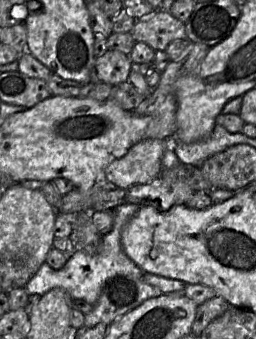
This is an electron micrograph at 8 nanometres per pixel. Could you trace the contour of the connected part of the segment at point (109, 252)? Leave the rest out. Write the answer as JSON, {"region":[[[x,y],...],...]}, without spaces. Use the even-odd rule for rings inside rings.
{"region":[[[126,202],[116,206],[112,210],[114,215],[112,230],[102,236],[100,249],[97,253],[89,254],[83,250],[76,250],[75,253],[69,257],[65,266],[59,270],[51,268],[44,262],[34,277],[25,285],[24,289],[27,294],[42,296],[54,288],[61,288],[71,296],[73,301],[82,299],[93,306],[97,303],[106,282],[116,276],[141,278],[145,283],[159,288],[163,294],[183,293],[186,286],[184,282],[143,272],[123,250],[121,244],[122,229],[135,215],[140,206],[141,204]]]}

